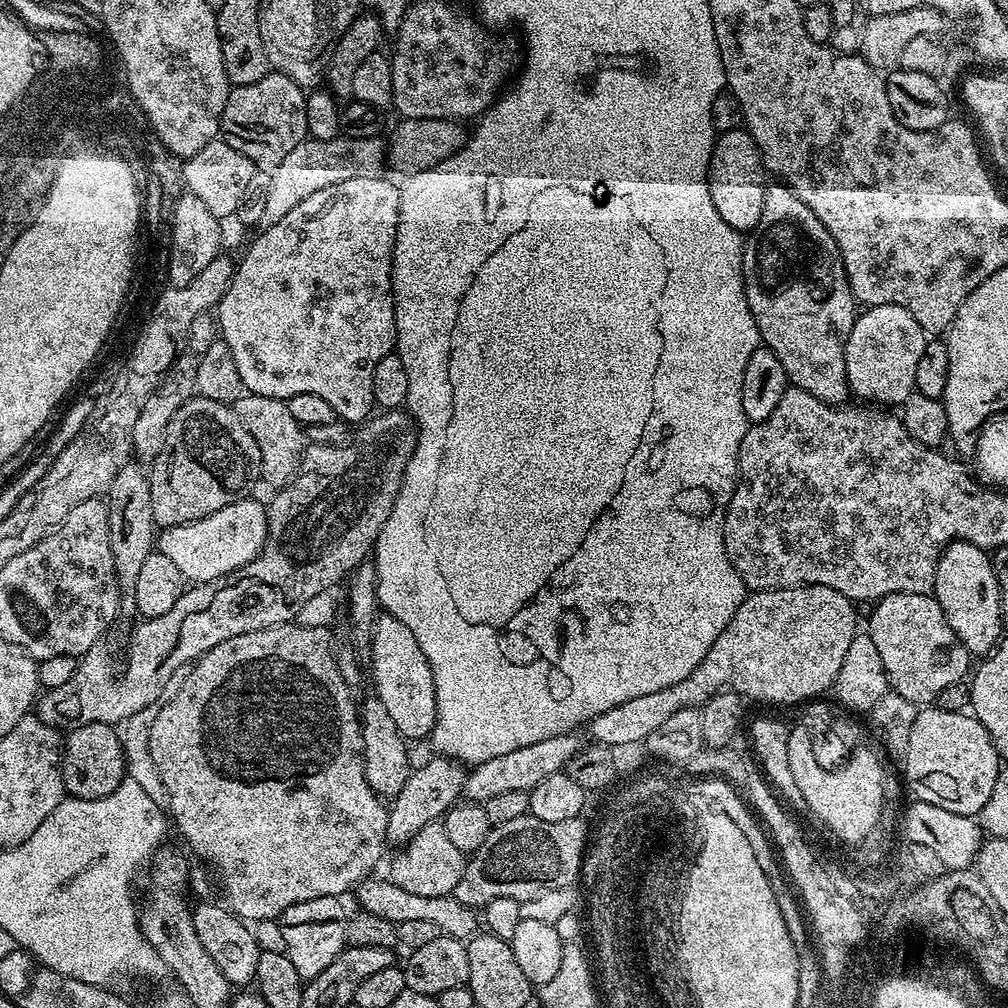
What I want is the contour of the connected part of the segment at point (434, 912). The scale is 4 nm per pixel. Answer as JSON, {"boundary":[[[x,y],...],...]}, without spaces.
{"boundary":[[[369,878],[357,884],[354,897],[360,903],[359,907],[370,914],[378,914],[378,918],[386,918],[391,924],[402,922],[425,921],[434,922],[439,926],[441,933],[452,936],[455,940],[467,941],[477,935],[476,920],[478,924],[477,909],[466,906],[456,900],[455,895],[439,896],[438,898],[422,898],[422,894],[410,894],[402,890],[402,886],[393,884],[391,879],[376,880]]]}

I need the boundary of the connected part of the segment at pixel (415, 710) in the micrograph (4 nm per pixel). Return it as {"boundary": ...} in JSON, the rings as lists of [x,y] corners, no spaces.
{"boundary":[[[381,614],[376,617],[372,627],[372,680],[376,683],[374,695],[386,706],[394,726],[398,726],[405,741],[431,737],[436,724],[436,687],[426,662],[426,654],[418,646],[418,638],[410,634],[410,626],[398,622],[398,618]]]}

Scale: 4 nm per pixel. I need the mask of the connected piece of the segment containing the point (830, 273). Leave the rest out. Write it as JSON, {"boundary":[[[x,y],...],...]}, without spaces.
{"boundary":[[[783,182],[772,183],[769,183],[764,189],[762,218],[758,222],[758,226],[747,233],[744,241],[744,293],[746,294],[746,302],[750,306],[750,314],[760,331],[763,347],[769,348],[778,358],[778,362],[782,362],[782,370],[786,370],[789,385],[814,394],[814,398],[818,398],[822,402],[840,406],[847,401],[844,399],[850,396],[846,370],[846,346],[847,338],[850,336],[851,328],[854,326],[858,315],[858,305],[854,294],[850,290],[850,282],[838,246],[830,232],[826,230],[826,226],[822,222],[818,222],[818,218],[810,210],[810,206],[806,206],[806,202],[802,202],[802,198],[798,198],[798,194],[794,194],[794,190],[790,190],[787,184]]]}

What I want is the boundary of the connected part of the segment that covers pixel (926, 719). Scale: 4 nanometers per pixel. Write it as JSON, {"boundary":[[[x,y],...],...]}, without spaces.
{"boundary":[[[924,706],[917,711],[914,727],[910,730],[910,746],[906,746],[906,758],[902,762],[902,776],[907,791],[912,791],[911,795],[915,799],[942,806],[942,810],[950,810],[954,814],[979,817],[994,790],[994,782],[1001,767],[1002,761],[990,734],[977,722],[975,716],[967,711],[947,712],[935,706]]]}

